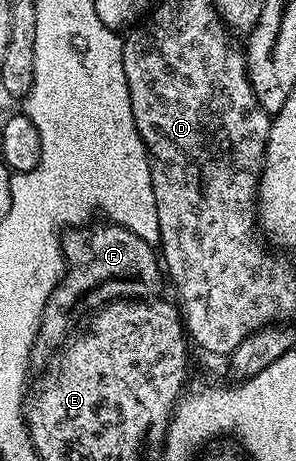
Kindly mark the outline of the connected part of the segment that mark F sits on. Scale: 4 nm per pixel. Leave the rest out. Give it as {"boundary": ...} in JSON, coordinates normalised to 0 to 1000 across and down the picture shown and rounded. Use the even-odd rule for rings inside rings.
{"boundary":[[[338,484],[236,492],[206,514],[206,540],[230,579],[145,672],[118,748],[128,766],[166,768],[203,757],[213,744],[206,720],[236,718],[233,683],[257,672],[270,651],[291,651],[311,664],[351,664],[389,651],[486,651],[541,636],[530,631],[544,625],[551,581],[520,531],[416,490]]]}

